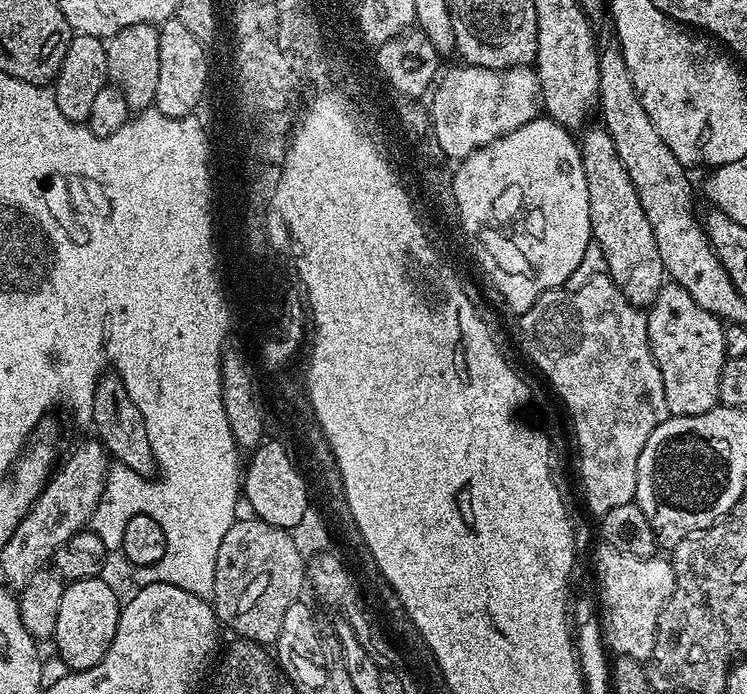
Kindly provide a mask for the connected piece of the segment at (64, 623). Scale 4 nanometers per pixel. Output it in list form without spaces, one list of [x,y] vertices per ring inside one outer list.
[[[104,578],[94,580],[73,580],[67,585],[62,594],[62,606],[58,609],[58,626],[54,637],[55,655],[73,672],[81,672],[98,662],[110,650],[110,642],[114,642],[114,634],[118,630],[118,618],[122,607],[121,597],[116,597],[116,592],[104,581]]]

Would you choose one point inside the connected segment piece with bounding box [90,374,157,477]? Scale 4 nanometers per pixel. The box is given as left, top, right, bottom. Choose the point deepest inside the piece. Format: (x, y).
(120, 427)

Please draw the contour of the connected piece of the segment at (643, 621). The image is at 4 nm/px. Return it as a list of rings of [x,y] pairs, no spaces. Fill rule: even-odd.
[[[601,543],[599,547],[596,552],[594,580],[600,583],[600,628],[607,651],[616,656],[629,656],[646,662],[654,650],[658,618],[662,610],[668,607],[668,599],[676,589],[671,559],[660,560],[659,555],[638,558],[622,554],[606,543]]]

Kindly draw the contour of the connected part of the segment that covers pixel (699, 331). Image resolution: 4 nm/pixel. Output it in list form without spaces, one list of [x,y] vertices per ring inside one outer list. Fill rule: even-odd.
[[[665,283],[656,301],[646,312],[648,341],[662,374],[668,416],[706,414],[720,404],[718,382],[722,378],[724,355],[724,324],[719,316],[702,310],[682,286]]]

